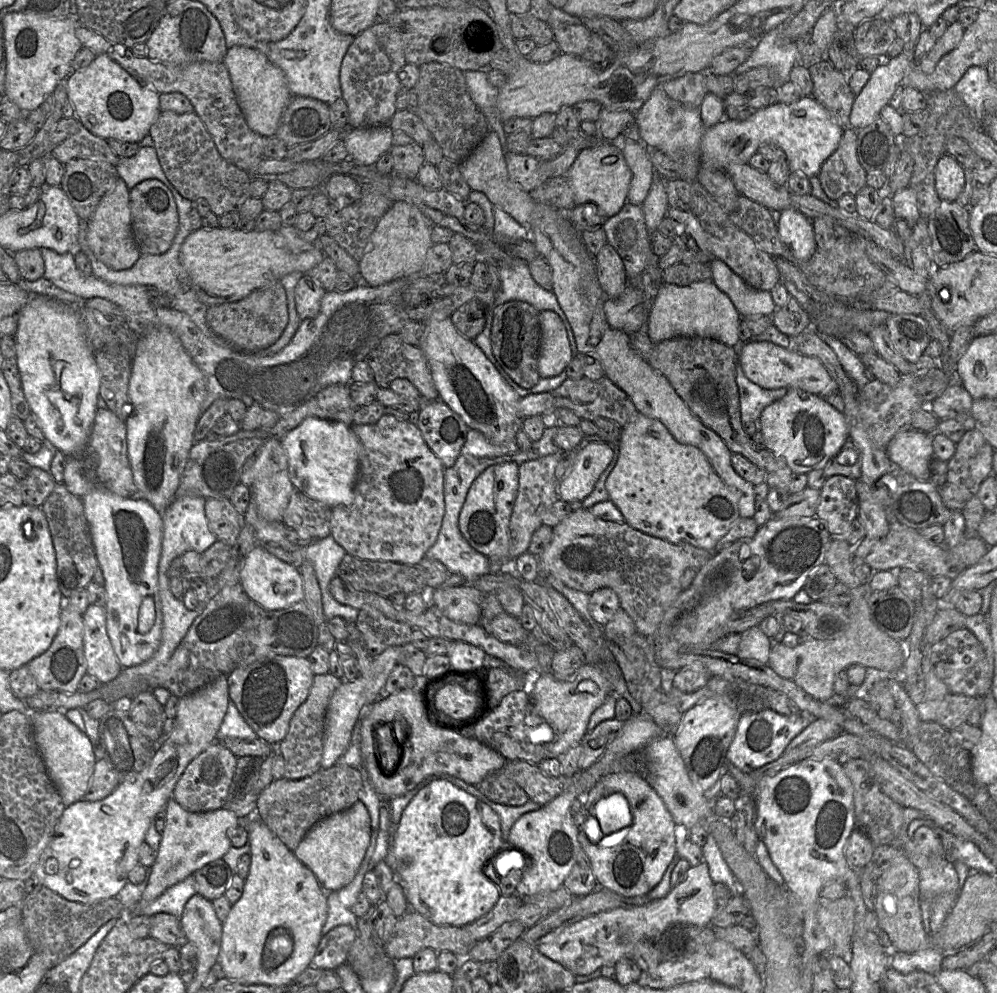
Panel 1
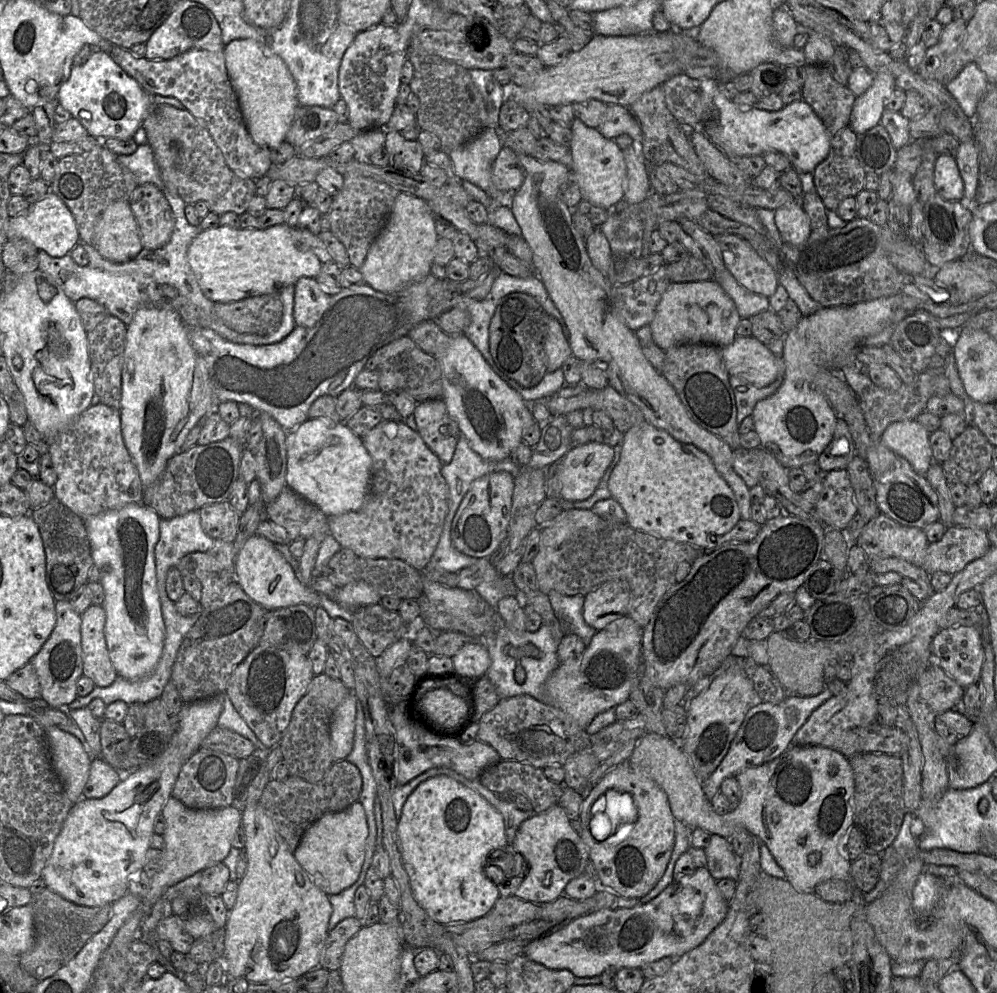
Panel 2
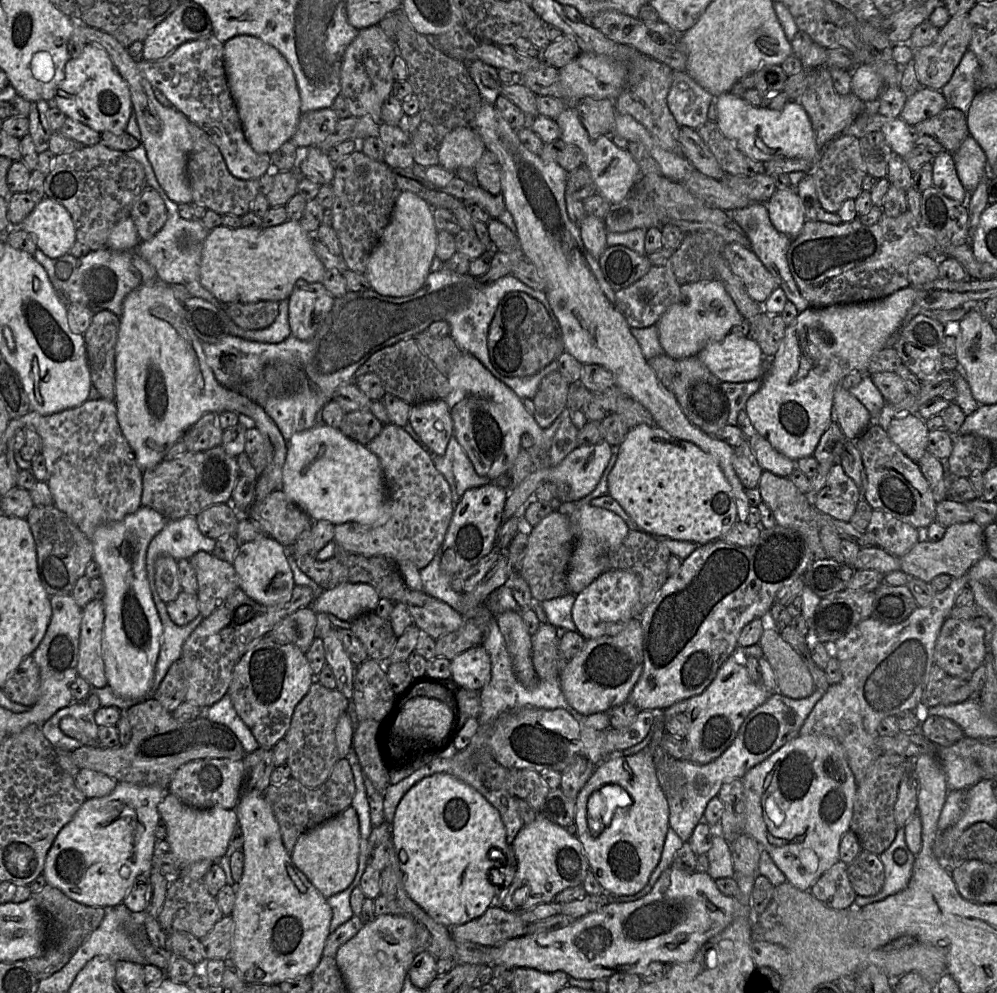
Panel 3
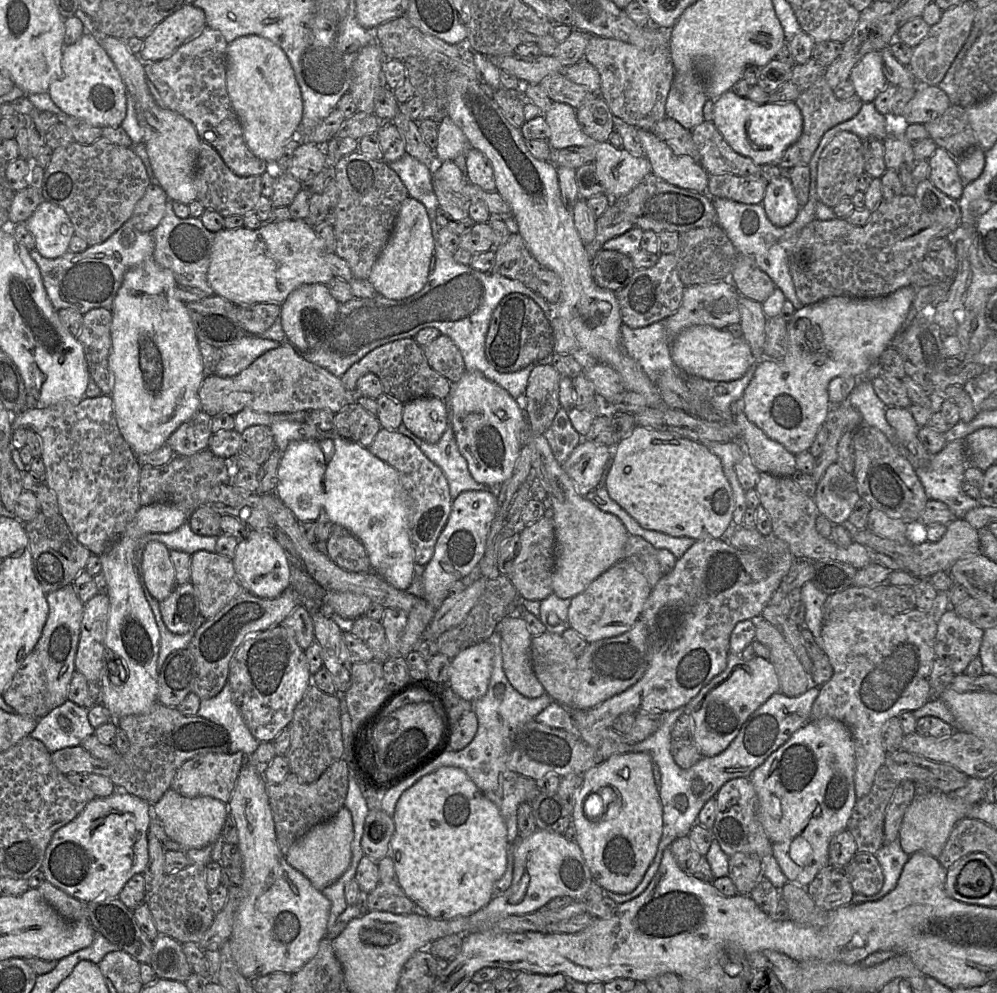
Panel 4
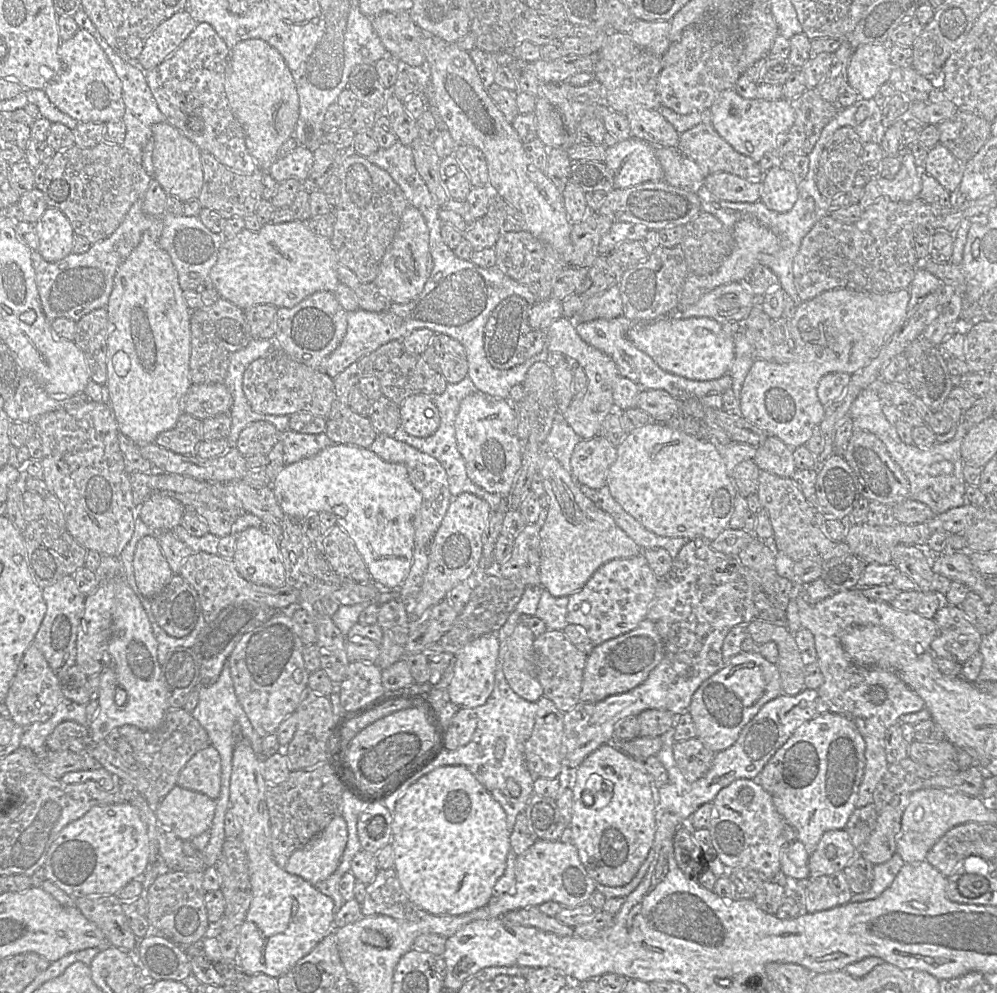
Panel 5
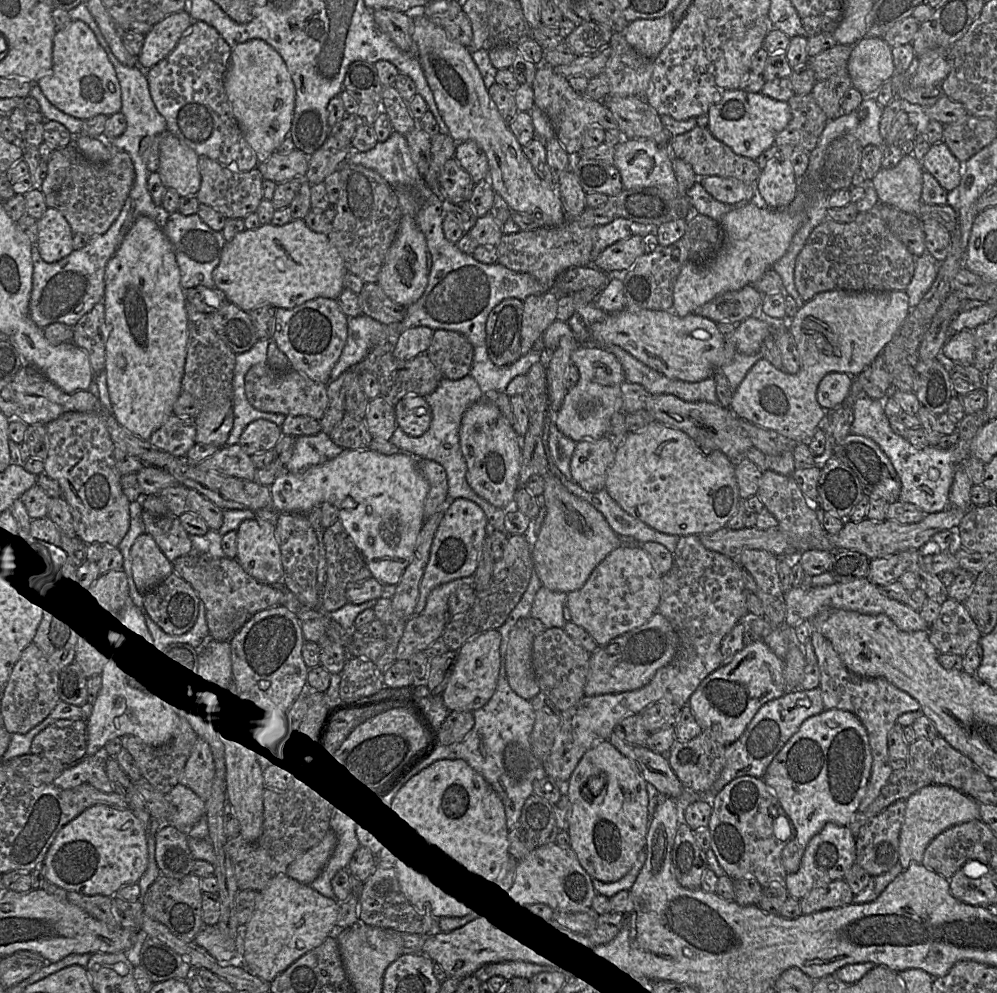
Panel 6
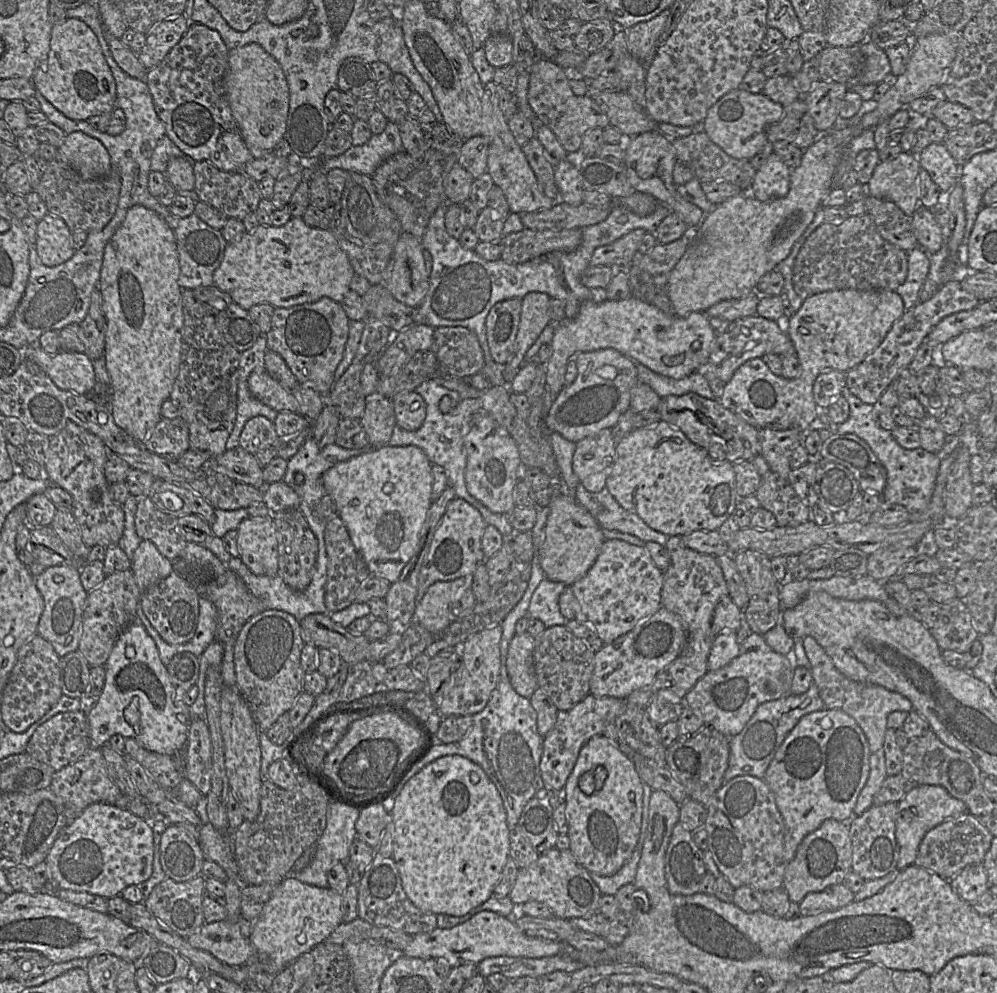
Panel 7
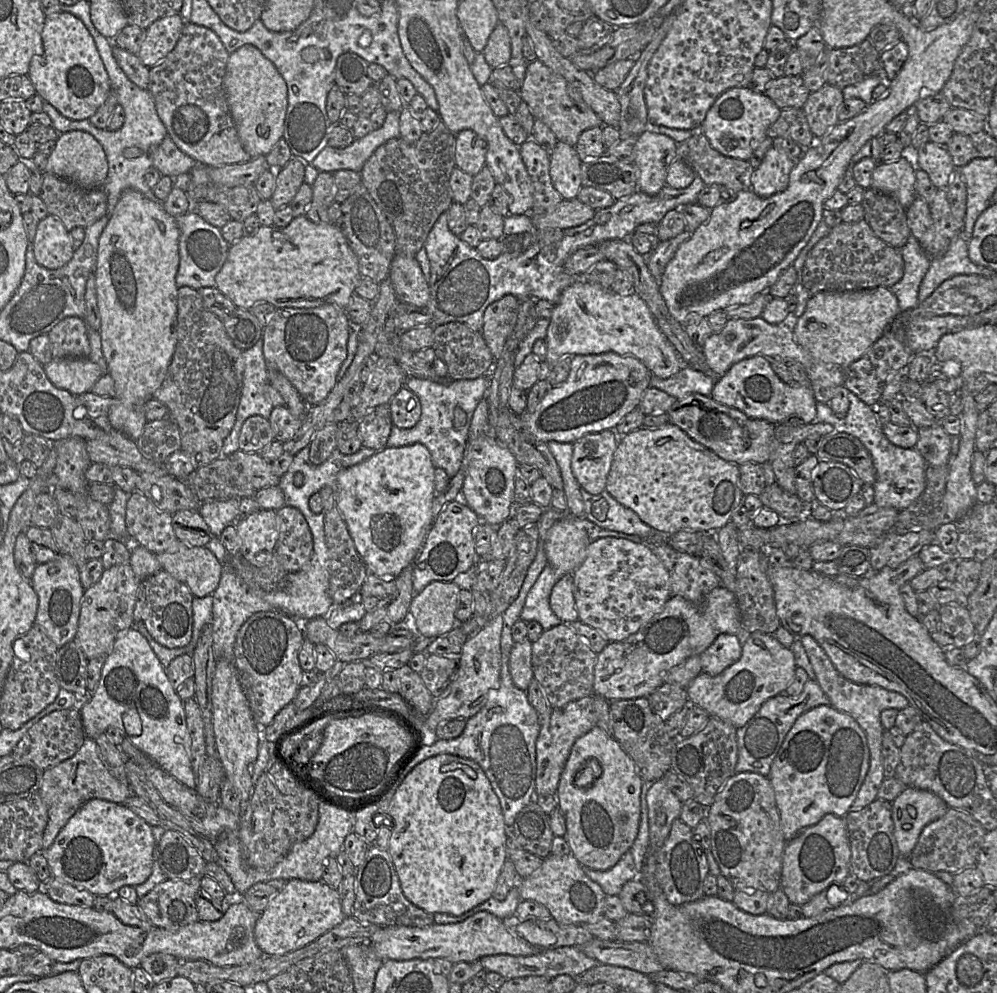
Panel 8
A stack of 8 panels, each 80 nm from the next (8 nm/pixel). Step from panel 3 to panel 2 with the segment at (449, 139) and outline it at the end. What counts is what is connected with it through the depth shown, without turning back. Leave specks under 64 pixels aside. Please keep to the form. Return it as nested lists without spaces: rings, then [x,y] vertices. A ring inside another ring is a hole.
[[[489,126],[468,143],[452,150],[448,156],[455,174],[485,191],[499,205],[510,207],[513,192],[498,190],[491,180],[494,160],[504,146],[505,133],[499,126]]]

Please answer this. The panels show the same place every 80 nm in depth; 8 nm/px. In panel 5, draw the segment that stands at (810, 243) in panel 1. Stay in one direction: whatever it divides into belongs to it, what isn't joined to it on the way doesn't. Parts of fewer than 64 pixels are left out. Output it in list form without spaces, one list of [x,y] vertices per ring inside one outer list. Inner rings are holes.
[[[781,164],[762,175],[761,181],[761,201],[769,209],[786,212],[795,206],[800,185]]]

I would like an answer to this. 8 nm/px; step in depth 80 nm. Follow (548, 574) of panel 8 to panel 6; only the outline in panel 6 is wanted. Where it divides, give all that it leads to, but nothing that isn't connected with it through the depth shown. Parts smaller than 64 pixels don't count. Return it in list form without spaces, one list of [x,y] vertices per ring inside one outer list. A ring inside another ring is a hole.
[[[542,586],[535,595],[530,617],[539,619],[547,629],[564,628],[565,605],[567,605],[567,593],[554,592]]]

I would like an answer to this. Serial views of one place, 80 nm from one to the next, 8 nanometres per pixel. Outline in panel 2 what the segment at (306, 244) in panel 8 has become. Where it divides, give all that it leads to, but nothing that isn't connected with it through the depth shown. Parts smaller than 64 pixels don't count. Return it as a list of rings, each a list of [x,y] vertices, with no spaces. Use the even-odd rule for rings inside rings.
[[[286,224],[266,229],[218,226],[201,230],[190,243],[187,258],[203,294],[215,304],[228,304],[255,296],[280,293],[284,287],[295,284],[301,277],[316,278],[322,263],[314,253],[297,243],[295,230],[296,227]]]

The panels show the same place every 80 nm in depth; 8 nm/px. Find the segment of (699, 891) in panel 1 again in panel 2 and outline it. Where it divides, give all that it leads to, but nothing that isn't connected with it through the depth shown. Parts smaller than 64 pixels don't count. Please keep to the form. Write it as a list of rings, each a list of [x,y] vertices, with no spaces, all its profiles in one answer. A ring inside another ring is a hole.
[[[707,867],[697,868],[692,874],[676,878],[656,897],[632,908],[604,908],[586,913],[553,929],[545,935],[529,941],[523,954],[550,969],[568,969],[576,977],[594,977],[606,970],[641,968],[663,957],[678,958],[700,945],[723,921],[729,903],[720,893],[716,880]]]

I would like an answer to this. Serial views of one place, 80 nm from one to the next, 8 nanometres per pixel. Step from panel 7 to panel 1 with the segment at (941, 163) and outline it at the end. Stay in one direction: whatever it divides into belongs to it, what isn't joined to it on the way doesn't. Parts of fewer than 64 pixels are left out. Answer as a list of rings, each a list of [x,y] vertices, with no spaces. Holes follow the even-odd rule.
[[[945,153],[935,168],[935,187],[942,200],[953,202],[965,188],[965,168],[956,158]]]

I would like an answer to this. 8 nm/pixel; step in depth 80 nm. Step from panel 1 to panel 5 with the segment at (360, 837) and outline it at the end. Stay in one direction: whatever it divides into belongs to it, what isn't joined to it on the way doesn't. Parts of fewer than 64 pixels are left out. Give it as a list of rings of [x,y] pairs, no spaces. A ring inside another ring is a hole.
[[[338,813],[314,838],[302,845],[288,861],[288,870],[320,886],[341,864],[349,842],[349,828]]]

